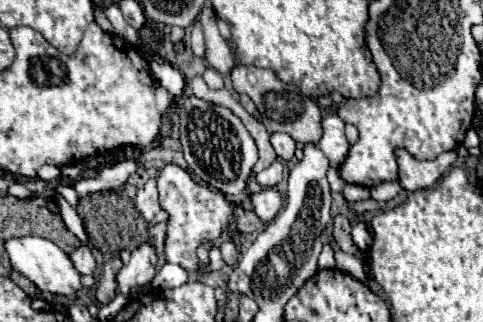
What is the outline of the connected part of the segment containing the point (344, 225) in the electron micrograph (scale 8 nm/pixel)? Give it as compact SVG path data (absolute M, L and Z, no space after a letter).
M337 216L335 218L333 236L335 236L335 240L337 240L337 244L341 246L343 252L349 252L349 254L355 254L357 258L363 258L363 252L351 240L351 224L349 224L349 220L345 216Z

